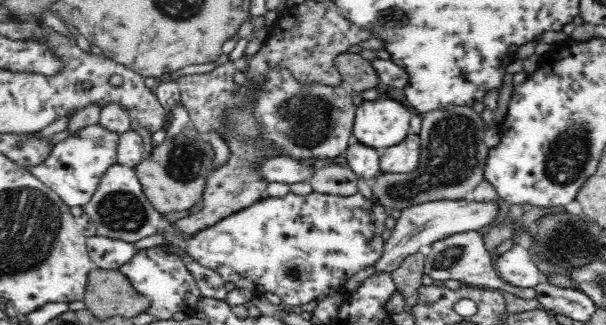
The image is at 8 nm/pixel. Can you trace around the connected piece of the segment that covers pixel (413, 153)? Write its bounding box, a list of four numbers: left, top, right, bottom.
[380,133,420,174]

